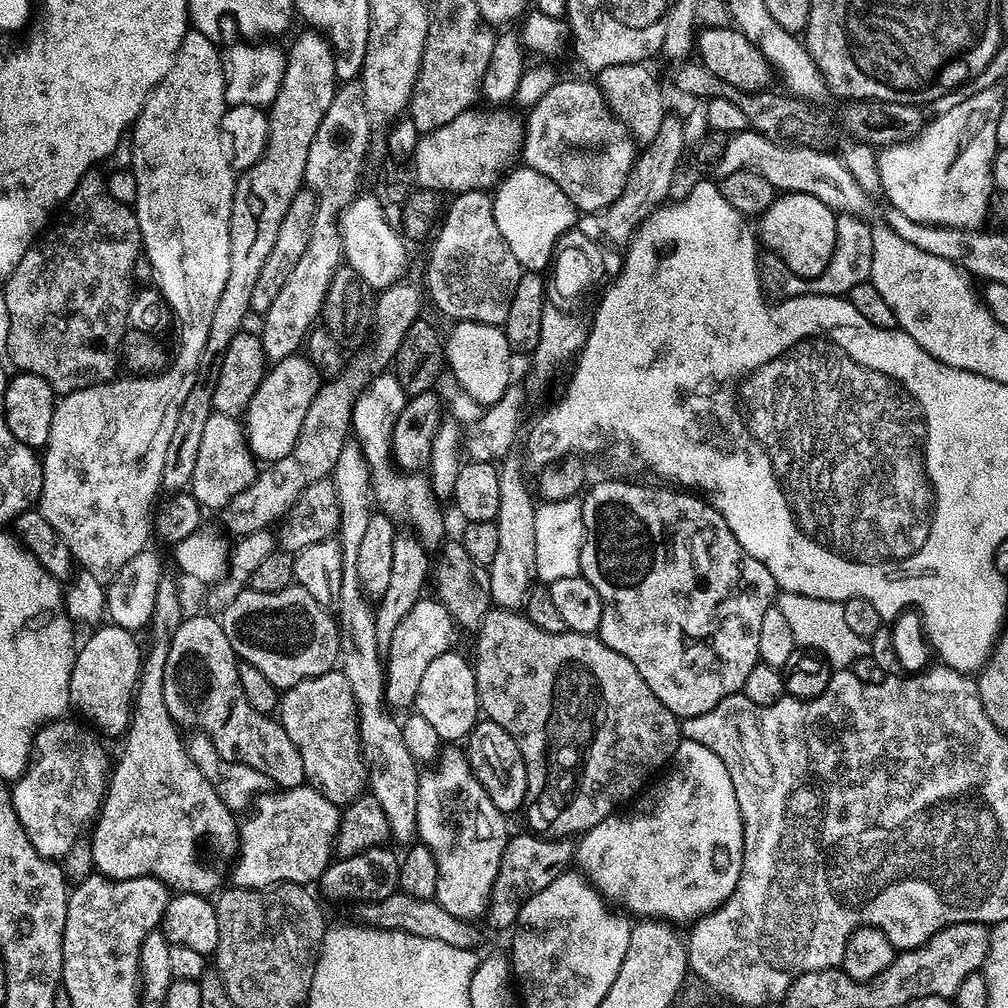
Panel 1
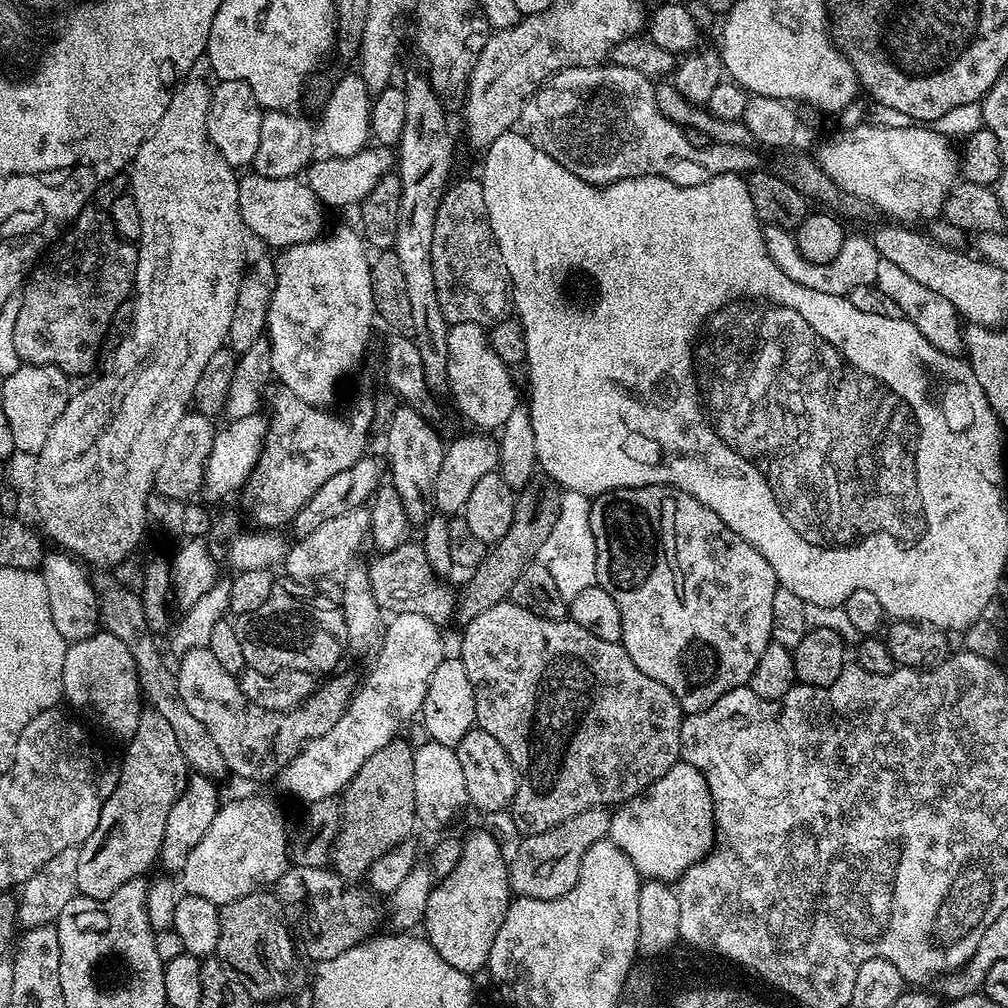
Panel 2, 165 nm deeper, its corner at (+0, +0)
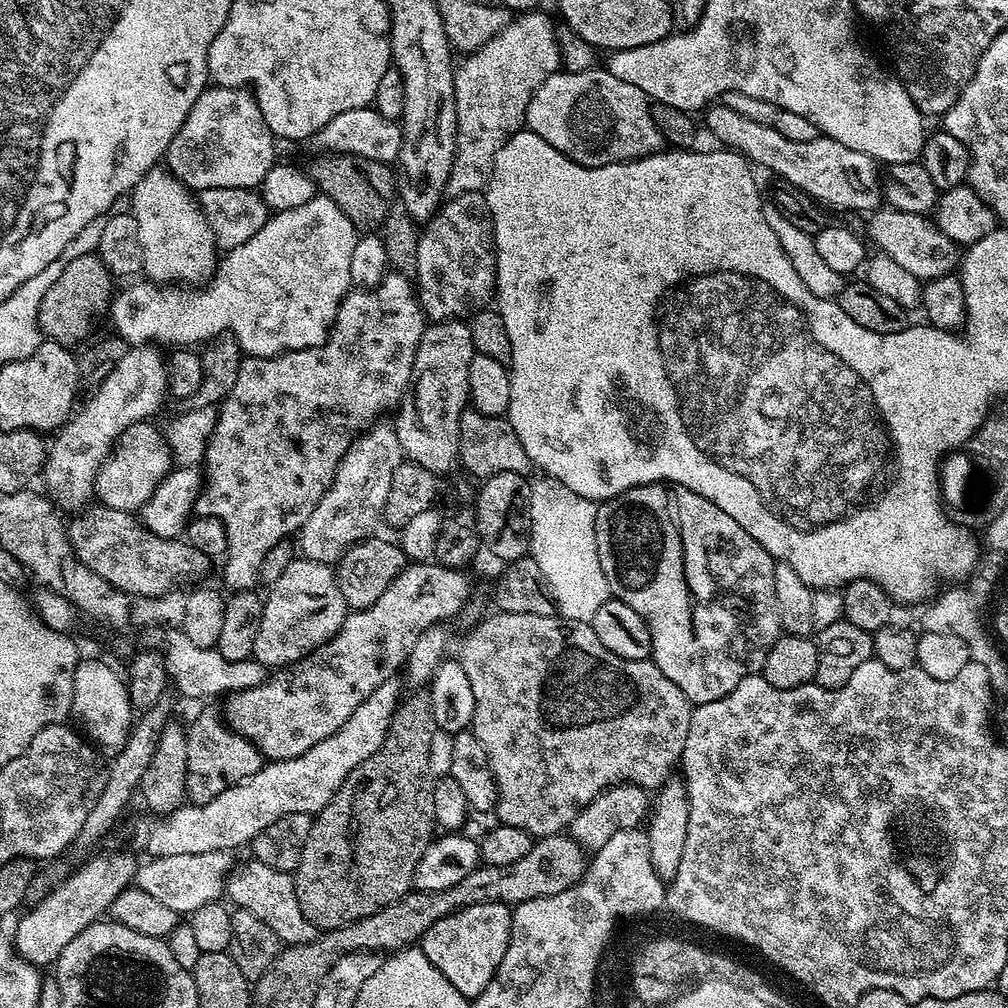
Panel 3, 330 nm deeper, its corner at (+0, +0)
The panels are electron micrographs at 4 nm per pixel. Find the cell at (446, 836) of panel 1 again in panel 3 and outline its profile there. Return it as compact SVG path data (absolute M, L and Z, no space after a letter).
M500 902L470 904L434 922L434 926L424 932L418 947L446 974L446 982L450 982L458 994L475 998L490 986L490 978L494 978L502 954L506 954L512 933L512 914L513 909Z

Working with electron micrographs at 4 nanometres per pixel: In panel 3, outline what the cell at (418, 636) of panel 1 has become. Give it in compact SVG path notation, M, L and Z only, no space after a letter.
M392 678L382 682L364 699L362 704L358 706L358 710L354 710L354 714L350 714L350 718L338 731L330 734L328 738L322 738L314 746L310 746L310 750L306 750L304 754L298 754L289 760L273 760L265 763L248 780L241 780L240 783L222 790L222 794L218 794L210 802L202 805L185 803L168 815L150 819L152 821L149 824L144 820L138 821L136 824L137 842L144 844L145 850L148 851L147 855L152 858L169 856L170 854L225 852L237 850L236 848L242 847L243 844L244 847L251 845L252 839L258 834L262 834L262 830L266 830L266 826L270 826L270 822L278 822L278 818L282 818L286 814L321 812L330 802L330 798L334 798L335 792L342 786L347 775L364 759L370 758L383 745L383 740L387 738L394 705L401 695L400 688L395 682L396 680Z

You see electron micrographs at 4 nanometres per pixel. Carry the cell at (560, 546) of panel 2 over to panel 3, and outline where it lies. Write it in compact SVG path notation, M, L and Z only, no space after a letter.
M541 475L539 479L533 484L531 481L527 489L530 554L542 569L556 612L567 620L589 623L602 602L610 599L606 574L602 574L602 562L598 562L597 501L574 494L570 486L558 482L555 476Z

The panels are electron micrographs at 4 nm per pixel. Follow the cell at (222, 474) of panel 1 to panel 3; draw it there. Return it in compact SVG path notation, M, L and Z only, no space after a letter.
M152 422L130 426L121 434L112 455L96 475L95 499L105 508L135 513L148 501L150 494L154 494L173 467L173 449L166 443L165 433L159 427L156 429Z

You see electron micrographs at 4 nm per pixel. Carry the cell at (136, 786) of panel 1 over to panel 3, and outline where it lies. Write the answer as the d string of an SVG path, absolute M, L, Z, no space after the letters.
M104 852L101 856L92 857L86 864L82 865L73 876L68 876L60 885L53 887L43 898L39 899L30 912L16 924L16 936L14 932L14 947L16 952L26 962L37 966L51 965L66 950L66 945L74 942L82 930L86 930L91 924L96 923L111 909L114 898L122 894L124 888L133 883L138 867L137 861L132 861L128 852Z

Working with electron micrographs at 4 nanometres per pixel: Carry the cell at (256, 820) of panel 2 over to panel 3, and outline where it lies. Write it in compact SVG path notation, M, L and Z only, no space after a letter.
M202 852L200 854L170 854L169 856L158 856L145 859L145 864L141 863L136 869L134 877L135 887L146 890L146 894L151 894L153 898L158 898L158 902L163 902L165 906L170 906L170 910L181 914L191 914L198 910L198 906L219 901L226 892L226 881L233 871L233 853L225 852Z

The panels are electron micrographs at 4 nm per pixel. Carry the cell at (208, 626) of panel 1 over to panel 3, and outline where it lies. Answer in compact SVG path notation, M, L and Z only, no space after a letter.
M439 562L409 563L398 574L398 578L394 578L394 582L382 590L382 598L365 609L349 611L339 630L322 646L307 652L293 664L283 665L273 671L264 683L250 690L231 693L225 699L228 701L222 711L223 719L233 732L245 736L251 742L265 761L289 760L304 754L310 750L310 746L338 731L375 688L393 677L392 671L405 663L409 648L420 634L428 628L437 627L438 622L444 622L440 620L448 620L459 612L472 588L468 574L459 568L446 568Z

